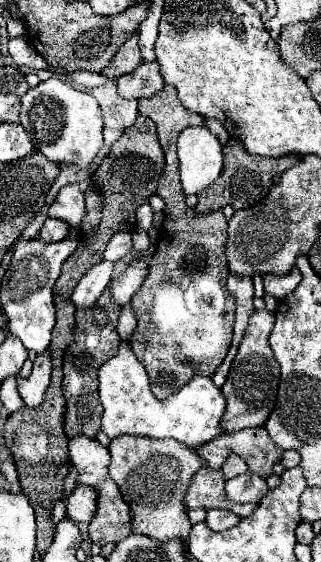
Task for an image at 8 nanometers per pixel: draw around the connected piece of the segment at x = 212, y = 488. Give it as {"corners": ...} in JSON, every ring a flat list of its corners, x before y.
{"corners":[[201,468,193,476,183,502,187,510,195,508,230,510,241,518,248,516,257,508,256,504,233,504,231,500,227,500,223,472,221,470,213,472,209,468]]}

